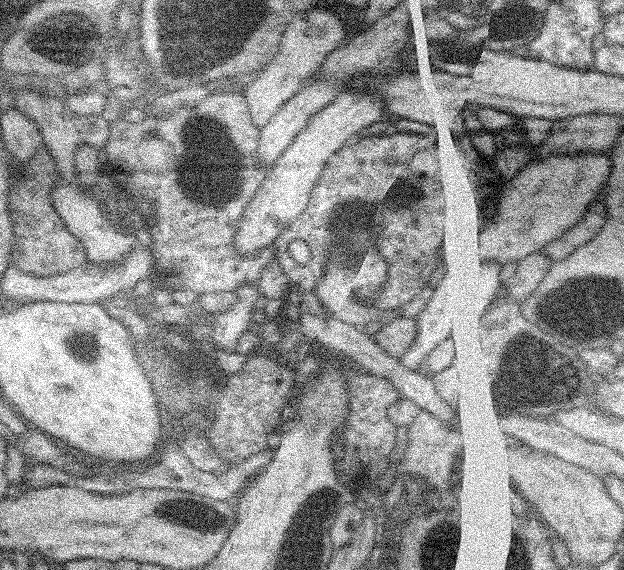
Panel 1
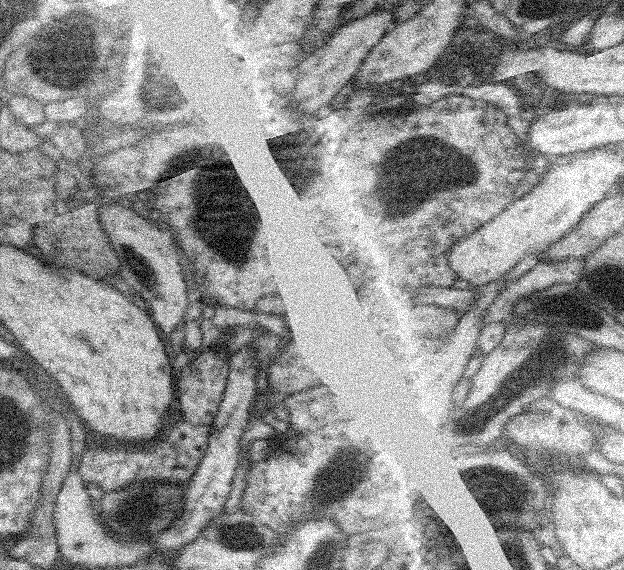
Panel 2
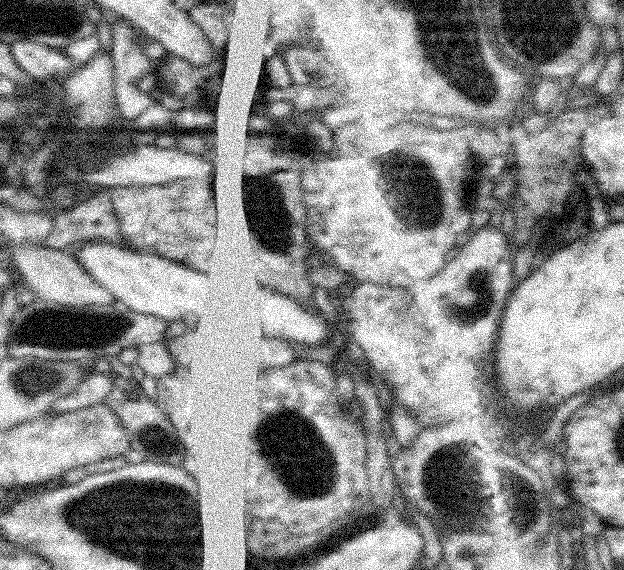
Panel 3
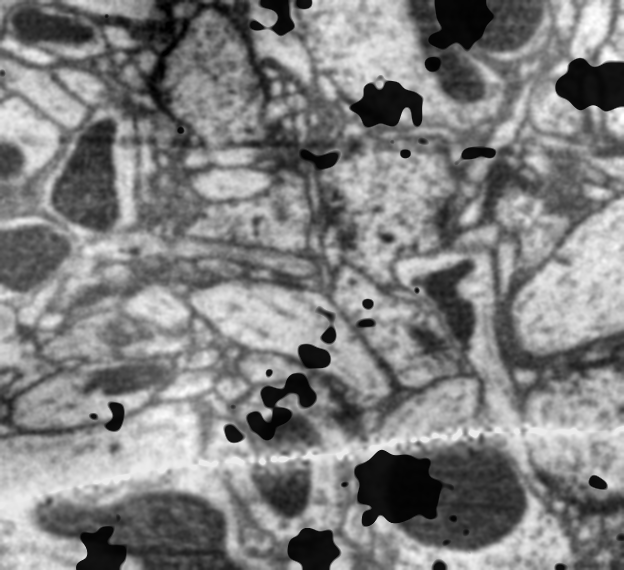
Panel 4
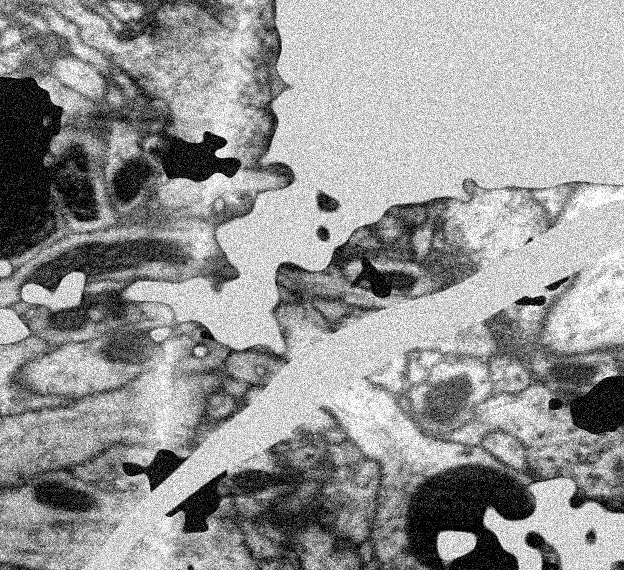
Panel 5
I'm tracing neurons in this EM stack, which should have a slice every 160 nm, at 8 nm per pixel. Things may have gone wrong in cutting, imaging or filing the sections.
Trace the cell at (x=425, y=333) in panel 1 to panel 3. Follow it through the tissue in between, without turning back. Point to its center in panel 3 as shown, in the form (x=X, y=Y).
(x=299, y=453)

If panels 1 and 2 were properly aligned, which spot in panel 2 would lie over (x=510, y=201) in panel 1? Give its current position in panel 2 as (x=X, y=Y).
(x=543, y=178)

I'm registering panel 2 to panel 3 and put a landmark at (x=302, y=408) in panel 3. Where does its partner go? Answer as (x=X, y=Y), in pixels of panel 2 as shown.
(x=329, y=433)

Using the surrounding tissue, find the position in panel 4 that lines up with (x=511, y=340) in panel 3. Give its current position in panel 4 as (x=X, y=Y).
(x=506, y=323)

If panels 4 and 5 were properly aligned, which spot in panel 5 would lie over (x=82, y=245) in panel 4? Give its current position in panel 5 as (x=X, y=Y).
(x=63, y=224)

